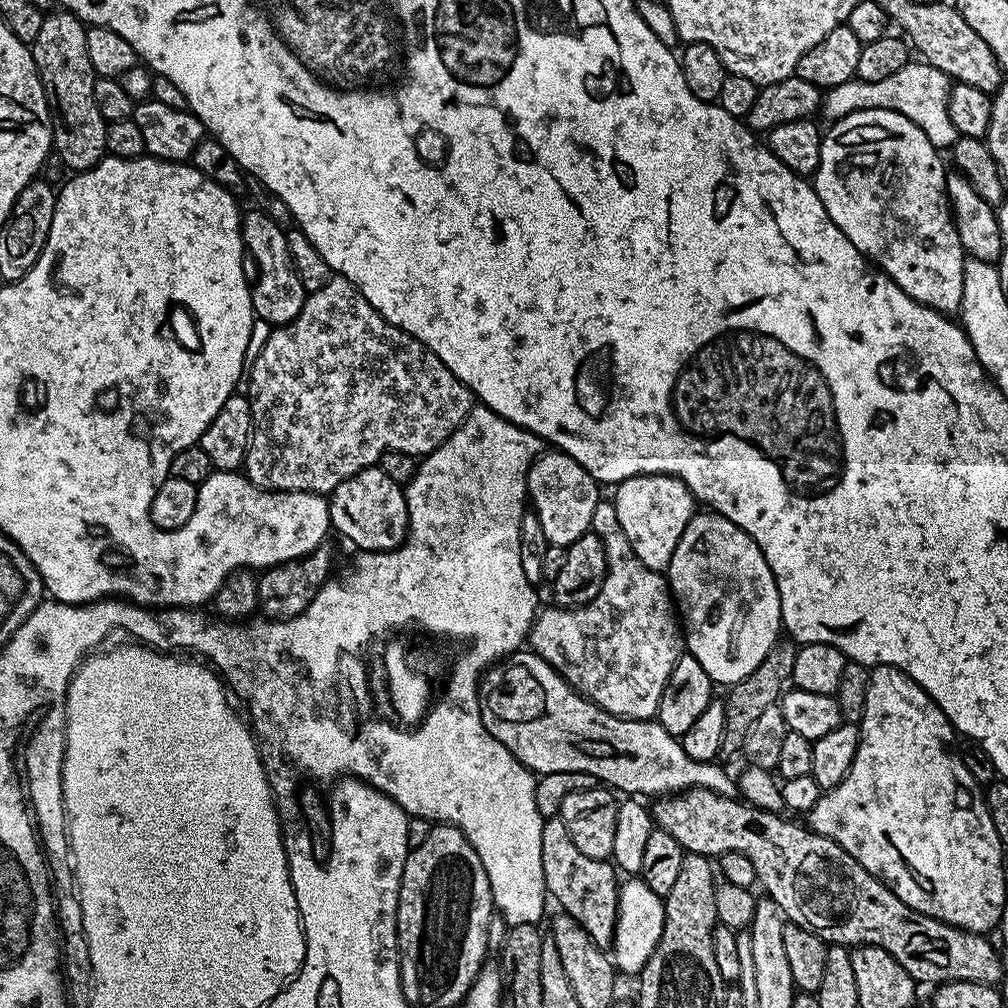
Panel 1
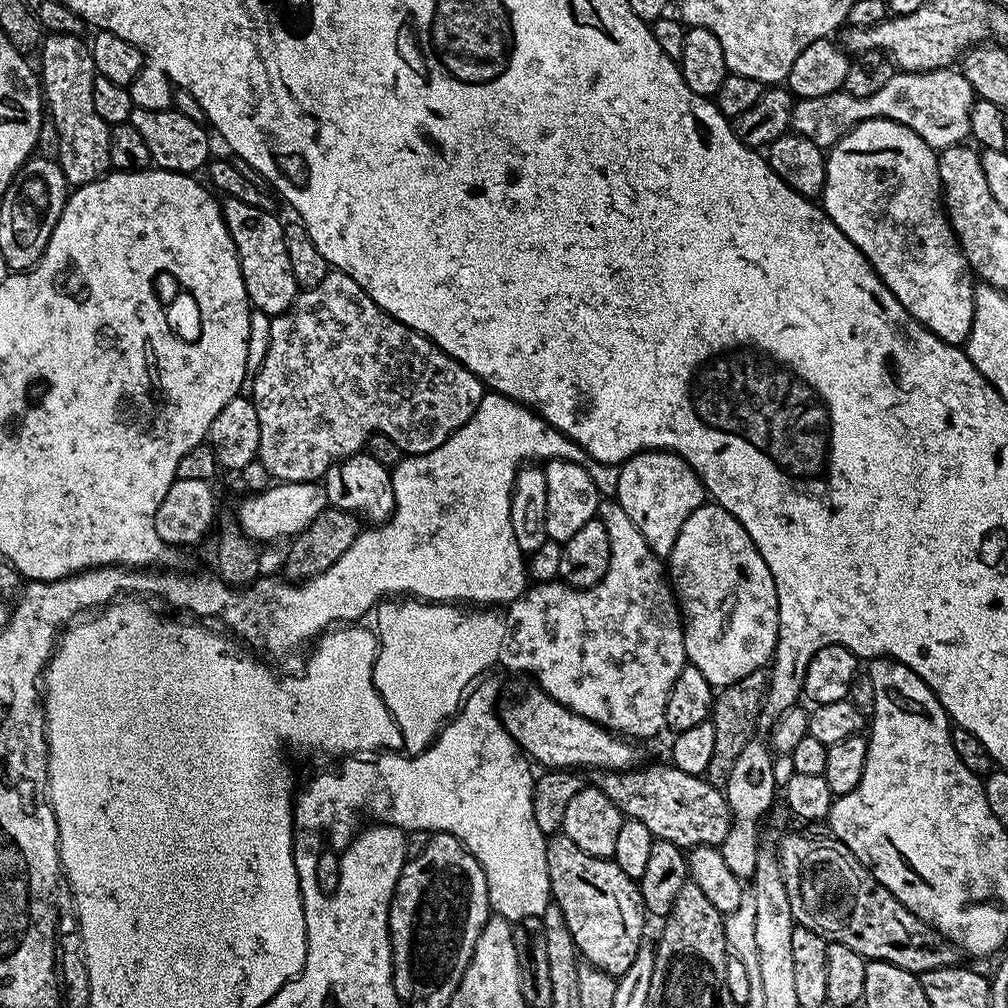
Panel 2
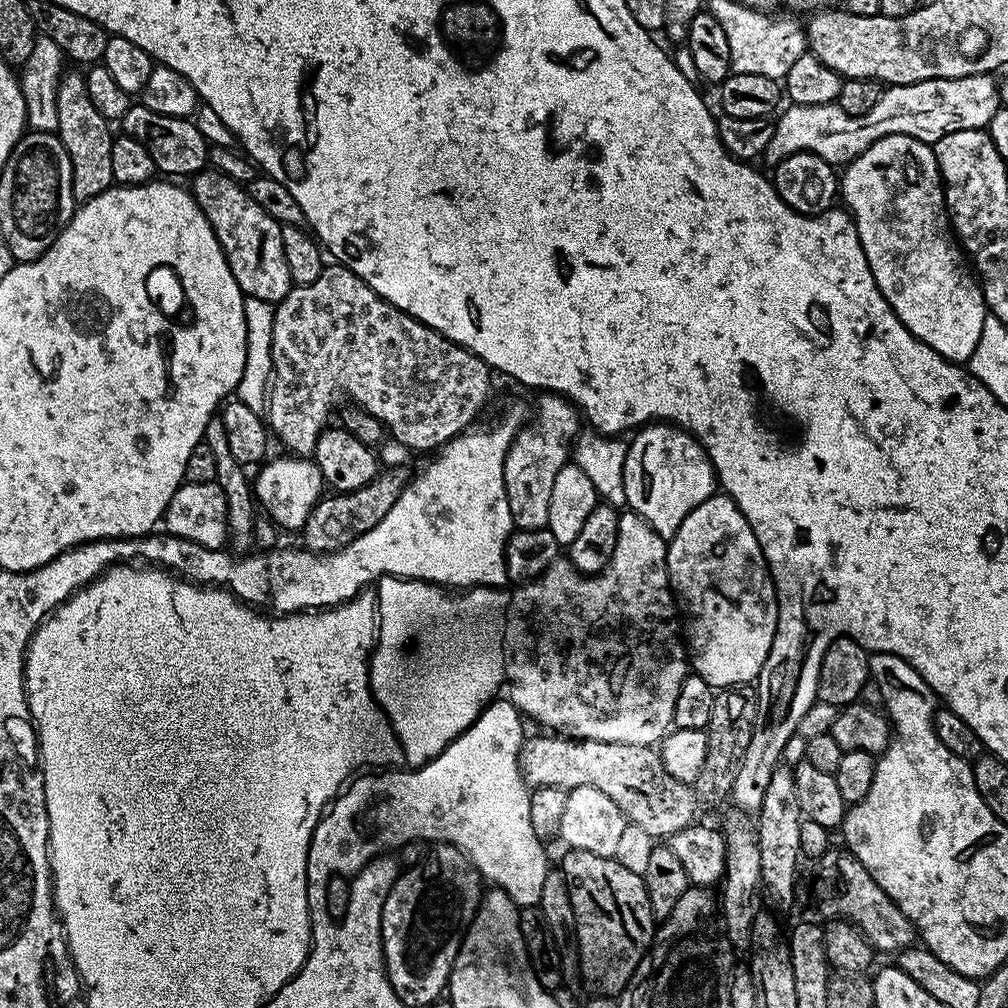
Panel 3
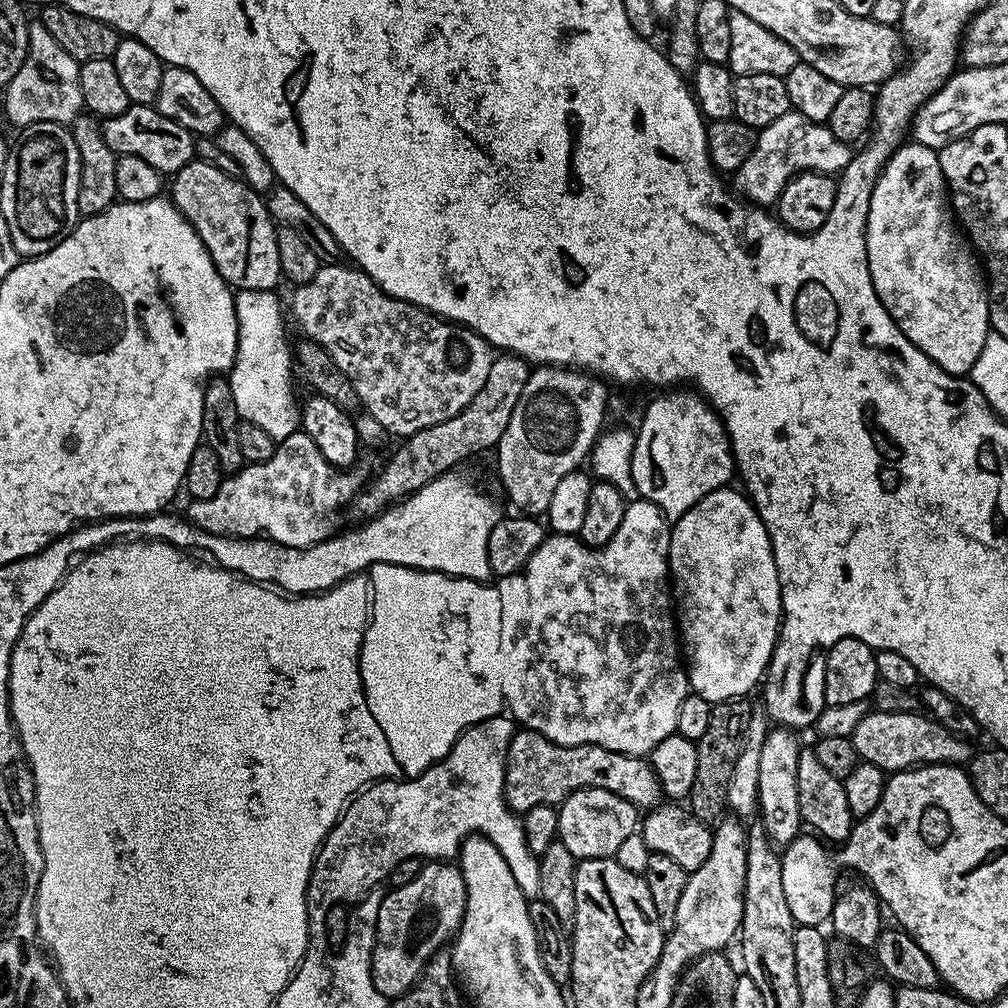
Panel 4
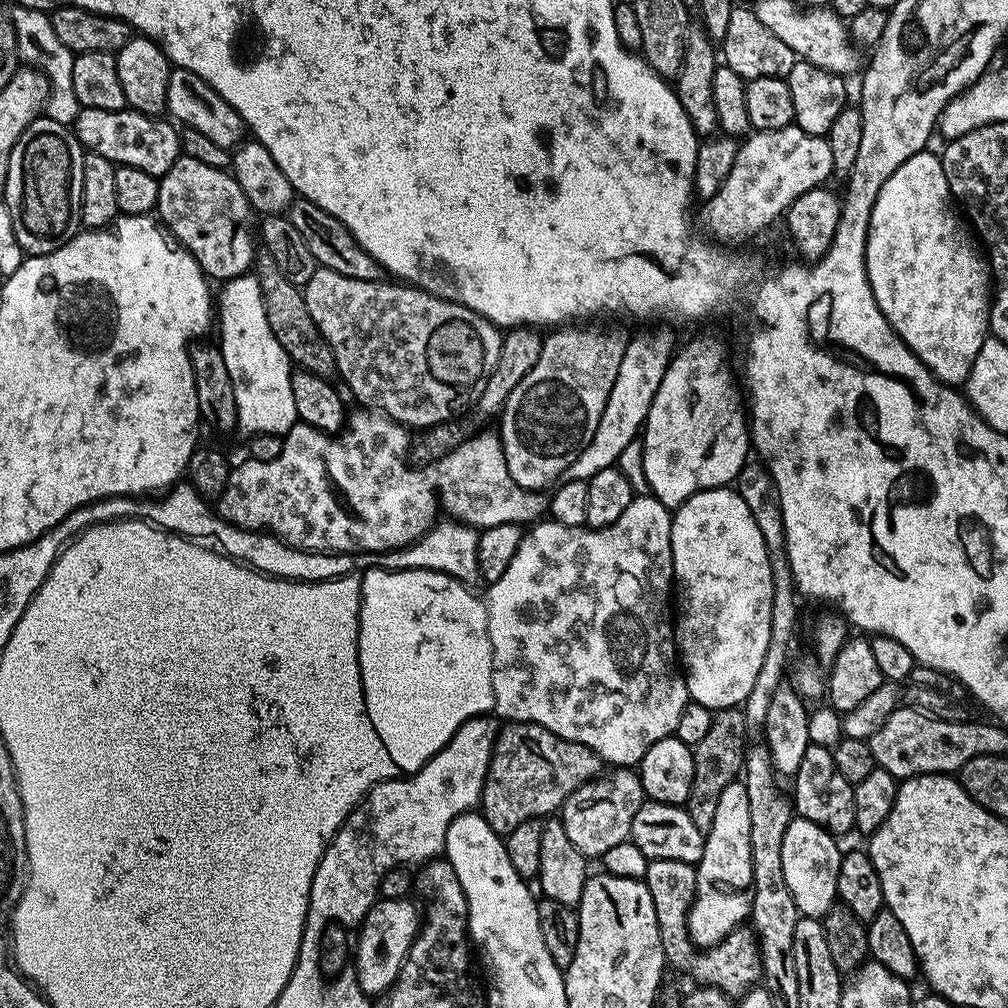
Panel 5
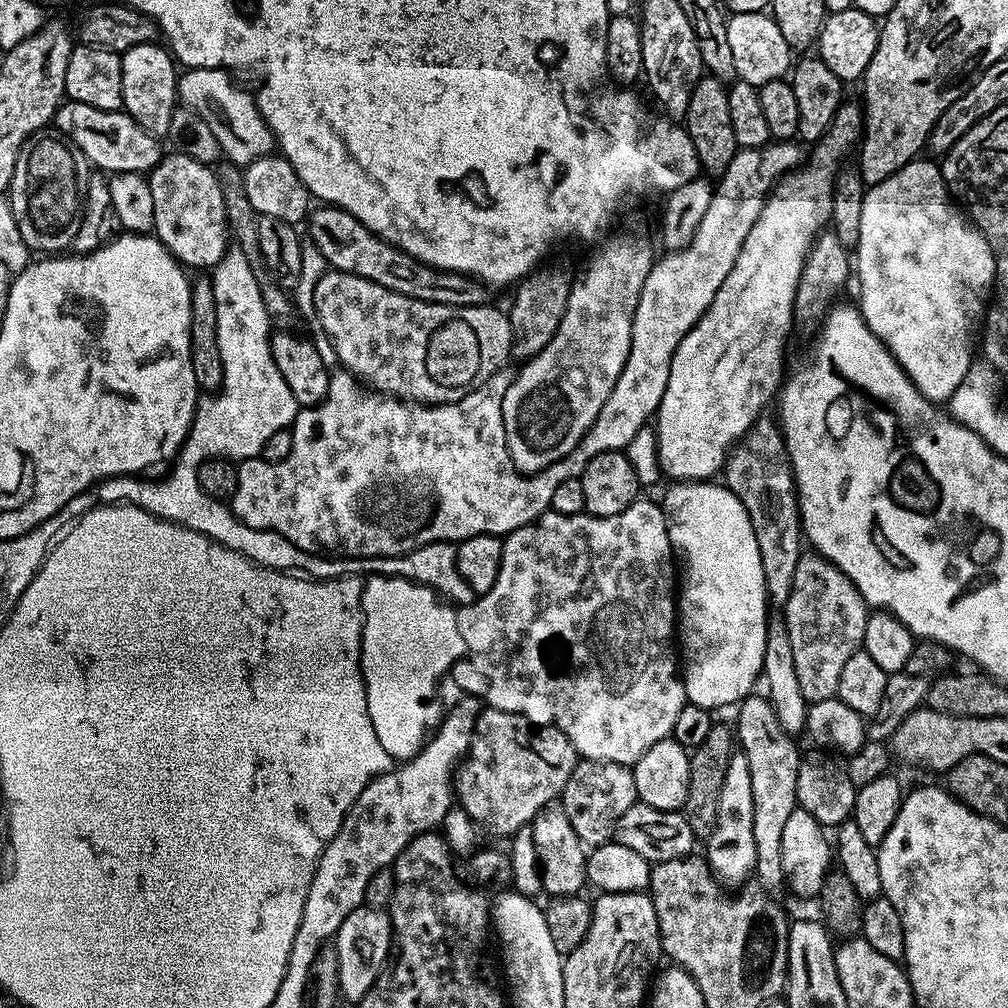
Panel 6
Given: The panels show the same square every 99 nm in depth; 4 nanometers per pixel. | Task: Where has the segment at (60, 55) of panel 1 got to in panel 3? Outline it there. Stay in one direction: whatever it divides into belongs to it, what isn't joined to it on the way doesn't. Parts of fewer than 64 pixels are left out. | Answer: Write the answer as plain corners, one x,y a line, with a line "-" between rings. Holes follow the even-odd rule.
65,71
58,98
58,126
62,146
70,154
72,167
72,193
77,202
93,200
101,196
107,188
113,187
114,173
110,163
110,146
114,139
110,122
94,110
94,102
90,102
90,94
86,94
84,72

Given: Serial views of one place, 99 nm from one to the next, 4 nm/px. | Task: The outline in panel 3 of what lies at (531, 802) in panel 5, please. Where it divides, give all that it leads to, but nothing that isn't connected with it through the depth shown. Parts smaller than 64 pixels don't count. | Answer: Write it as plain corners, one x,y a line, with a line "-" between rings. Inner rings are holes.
540,734
525,739
520,750
520,773
529,789
554,787
571,790
578,786
594,786
602,790
620,809
631,823
642,826
646,834
653,838
667,838
678,830
687,828
697,819
696,804
698,797
691,787
666,774
666,766
662,766
659,751
655,747
630,746
629,744
607,744
597,740
573,740
561,738
556,734

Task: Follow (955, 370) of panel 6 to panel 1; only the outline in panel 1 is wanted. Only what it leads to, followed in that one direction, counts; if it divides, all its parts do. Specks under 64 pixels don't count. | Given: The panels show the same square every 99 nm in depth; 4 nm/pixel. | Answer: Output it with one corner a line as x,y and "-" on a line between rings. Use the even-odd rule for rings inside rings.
881,108
858,110
846,118
835,121
829,128
832,129
829,132
827,129
823,133
820,142
820,161
814,173
814,187
822,206
826,206
826,214
835,222
838,230
842,230
842,234
846,234
846,238
850,238
850,242
854,242
856,249
863,256
868,257
869,261
881,272
885,272
902,291
910,294
912,300
930,306
935,312
959,313
960,303
962,302
962,282
964,281
966,253
962,242
958,238
956,223
952,220
952,209
948,207
948,191
944,185
946,167
944,168
943,162
940,161
941,153
932,145
930,138
926,138
926,134
921,128
914,126
914,122
910,122
910,118
906,118
894,110
882,110

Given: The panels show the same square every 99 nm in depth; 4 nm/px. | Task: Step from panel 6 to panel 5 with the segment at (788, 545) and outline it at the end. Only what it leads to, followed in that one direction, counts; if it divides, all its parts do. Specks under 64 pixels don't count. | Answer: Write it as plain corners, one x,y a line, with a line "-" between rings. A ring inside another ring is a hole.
749,462
745,464
740,475
734,481
735,491
740,493
742,502
750,506
750,514
754,514
754,522
758,522
758,530
762,530
762,542
766,542
766,550
770,558
770,574
772,575
772,605
770,606
770,642
766,646
766,658
762,658
762,670
758,670
758,678
754,678
754,687
742,705
744,719
749,725
763,725
766,710
770,710
770,698
774,698
774,690
782,686
784,667
788,664
788,651
796,640
796,619
800,616
800,606
796,583
790,570
790,558
786,554
786,538
782,526
780,503
772,486
772,477
763,463

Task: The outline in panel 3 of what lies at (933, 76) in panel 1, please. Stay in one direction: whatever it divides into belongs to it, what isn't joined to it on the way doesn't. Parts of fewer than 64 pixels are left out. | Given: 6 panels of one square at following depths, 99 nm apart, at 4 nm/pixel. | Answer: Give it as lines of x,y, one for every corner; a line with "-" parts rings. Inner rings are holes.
991,75
893,84
881,91
878,102
874,102
874,106
870,106
864,116
851,116
837,103
822,106
789,103
788,109
785,107
775,117
776,129
763,159
769,160
769,165
774,166
790,154
809,152
818,154
818,158
834,166
846,166
884,136
909,136
931,146
938,142
938,138
951,132
971,128
987,129
990,118
994,118
1001,106
1000,89

